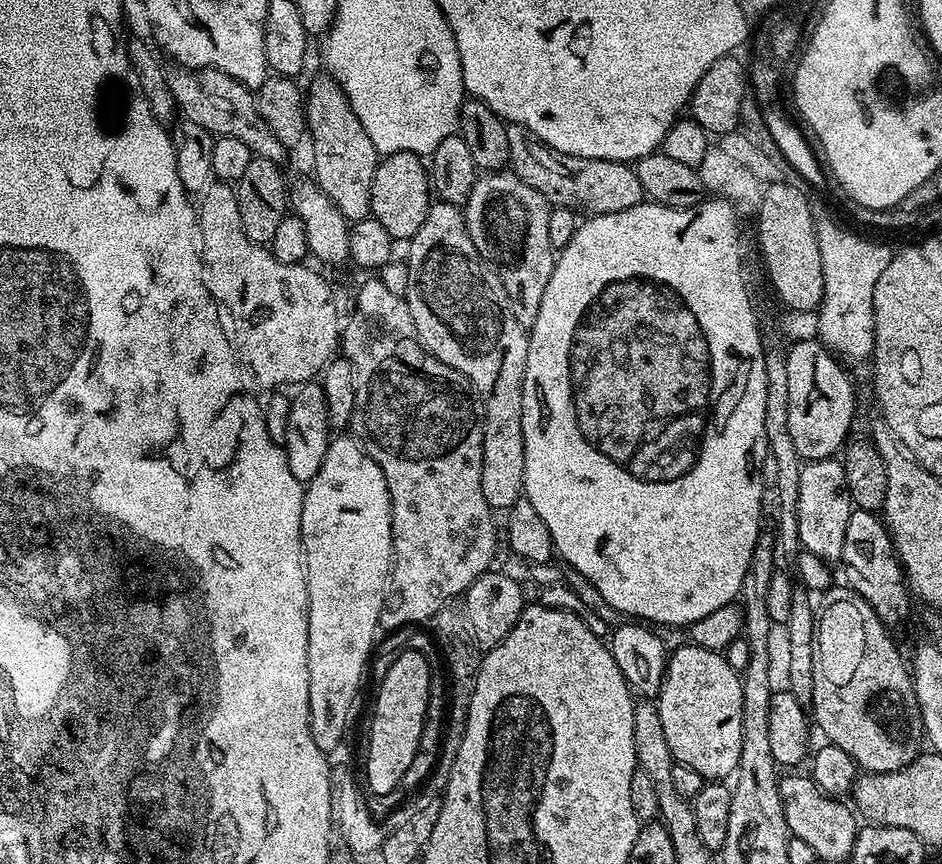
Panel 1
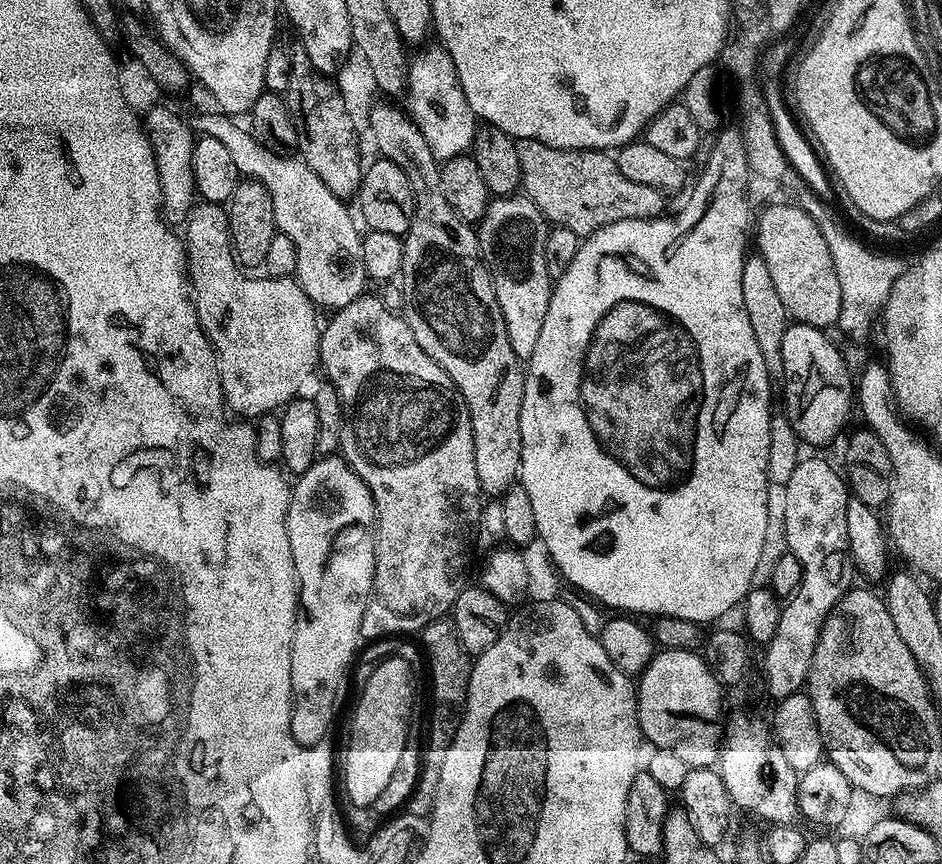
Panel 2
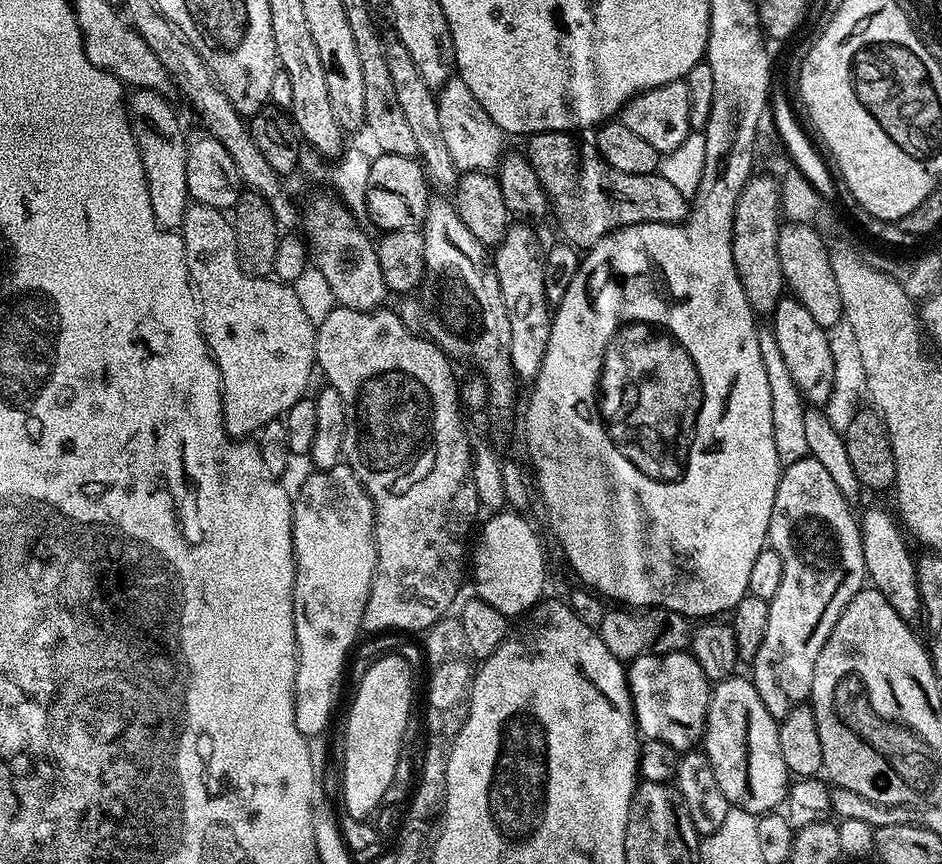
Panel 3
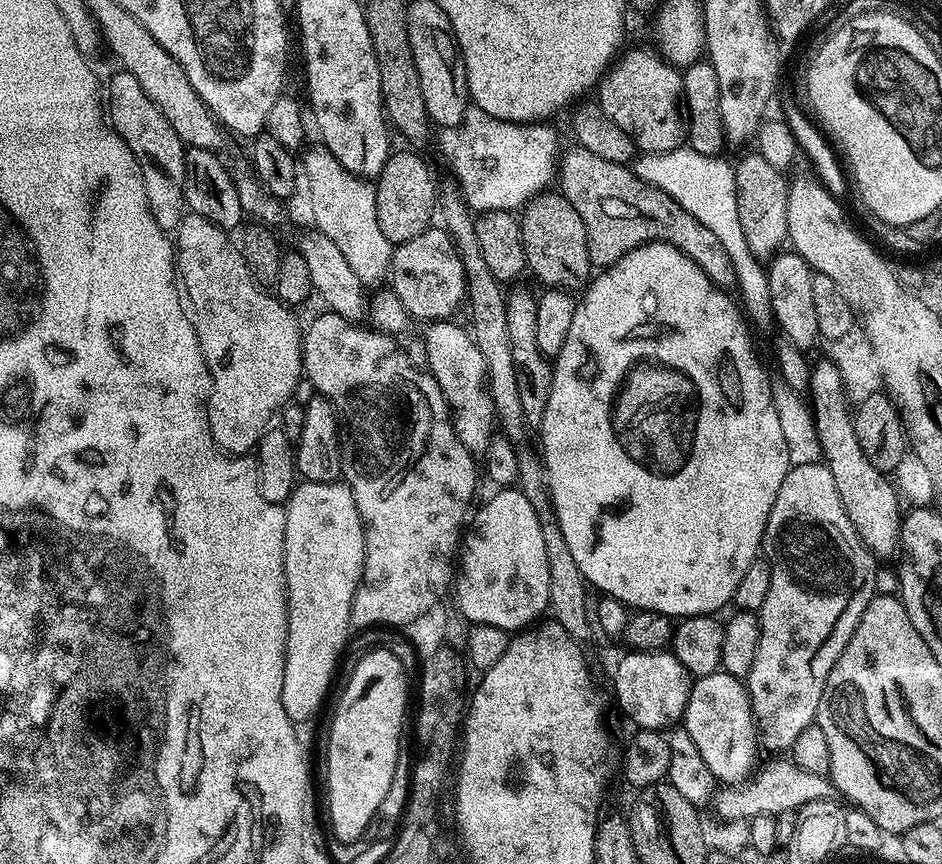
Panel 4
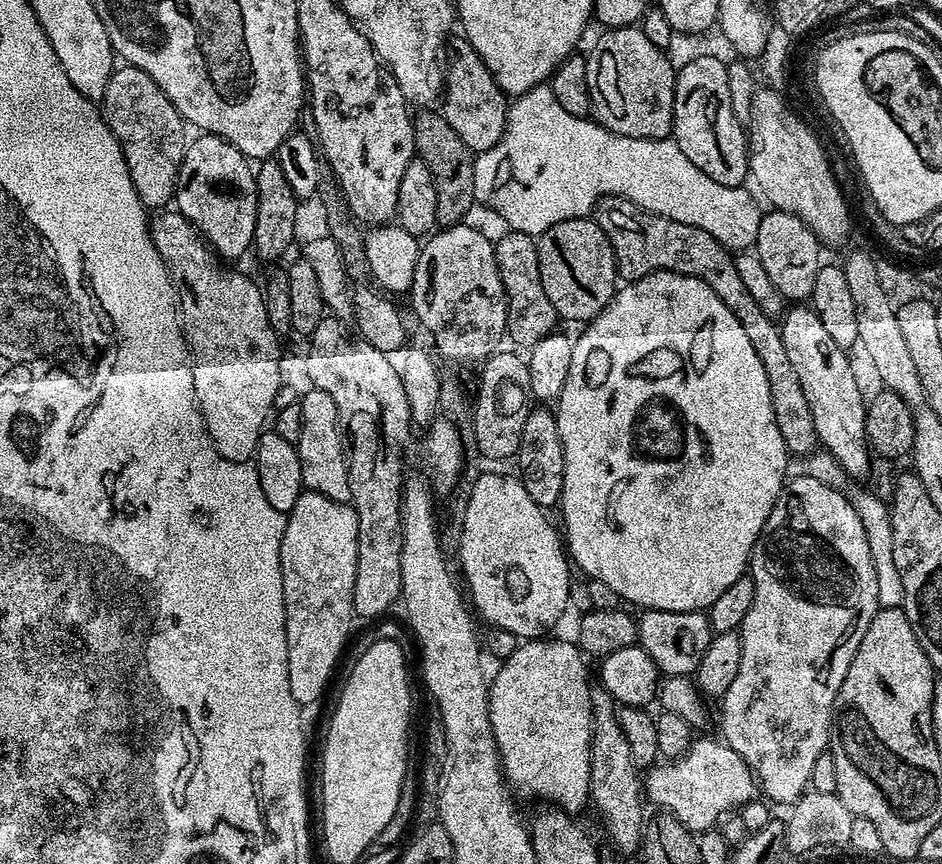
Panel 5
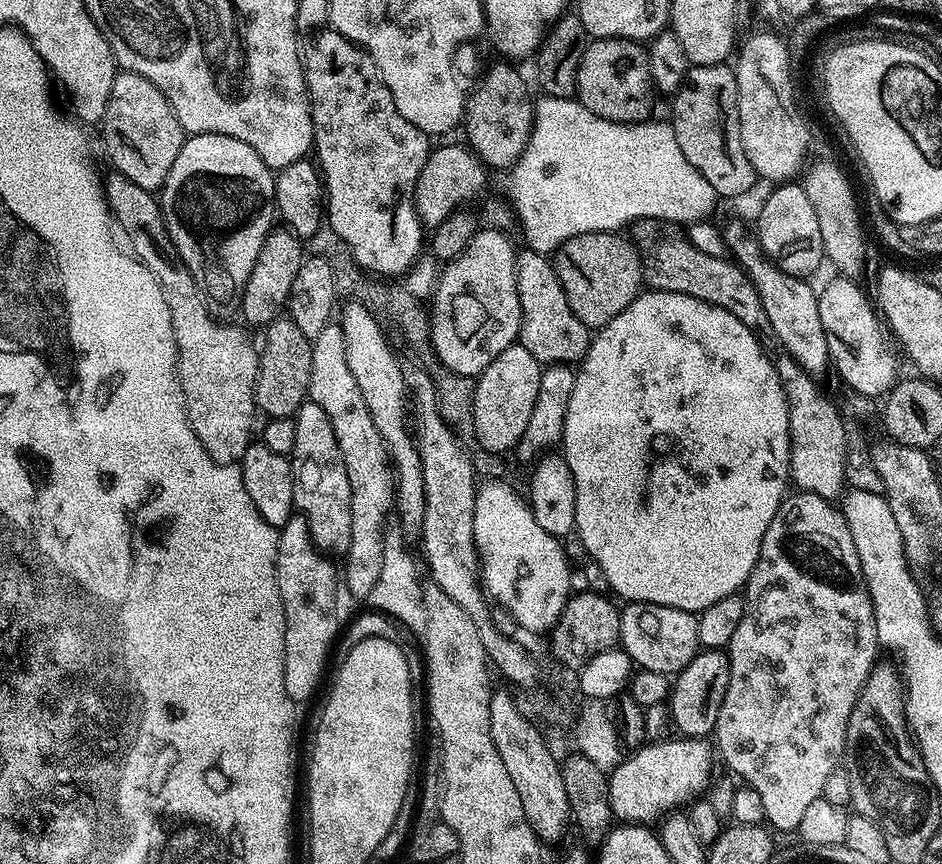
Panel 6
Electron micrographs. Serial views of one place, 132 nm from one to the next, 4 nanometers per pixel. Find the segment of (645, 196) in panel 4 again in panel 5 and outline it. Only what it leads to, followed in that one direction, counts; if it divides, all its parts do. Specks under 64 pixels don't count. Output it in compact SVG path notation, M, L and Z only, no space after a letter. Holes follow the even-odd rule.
M623 196L604 197L594 209L594 219L598 226L602 226L606 238L610 238L610 246L616 255L616 271L621 281L641 280L652 272L677 272L706 282L706 286L710 286L710 290L714 290L714 294L718 294L718 298L726 302L734 318L742 322L742 330L746 330L750 337L754 354L762 358L762 370L766 370L766 382L770 382L774 422L778 422L778 434L782 434L782 442L796 458L817 451L814 414L810 414L810 402L806 402L806 394L802 394L798 374L794 366L790 366L786 346L782 346L782 334L777 321L762 314L762 309L755 304L753 296L746 291L746 285L736 269L733 253L710 234L706 234L706 230L637 208Z

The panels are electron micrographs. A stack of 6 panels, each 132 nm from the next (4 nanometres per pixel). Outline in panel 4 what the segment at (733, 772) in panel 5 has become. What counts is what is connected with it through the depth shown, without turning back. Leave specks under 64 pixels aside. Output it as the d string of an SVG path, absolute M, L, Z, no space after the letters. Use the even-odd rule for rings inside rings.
M772 758L772 761L764 766L762 764L744 781L721 787L713 797L712 806L724 820L746 822L762 815L776 817L784 812L793 812L806 802L833 799L835 794L831 779L802 770L791 759Z

